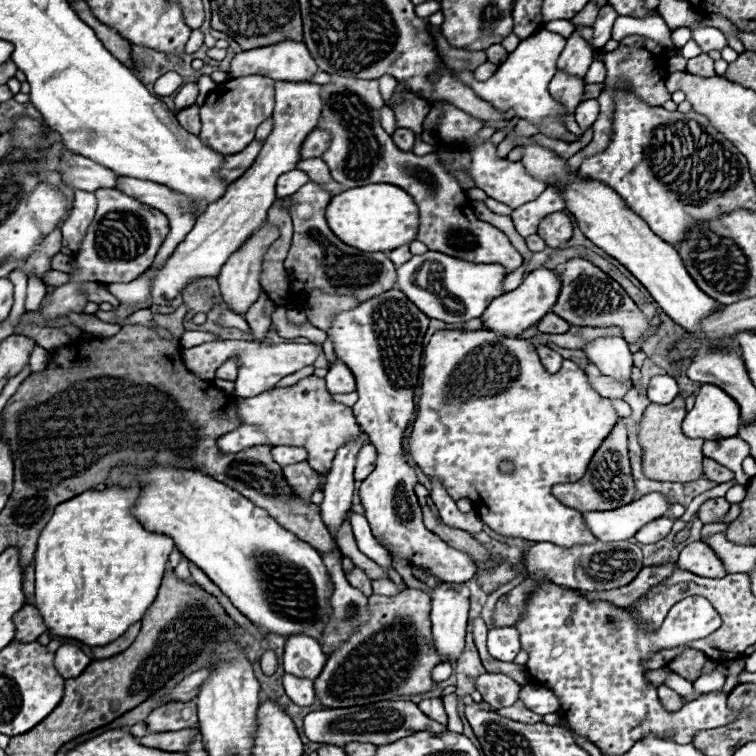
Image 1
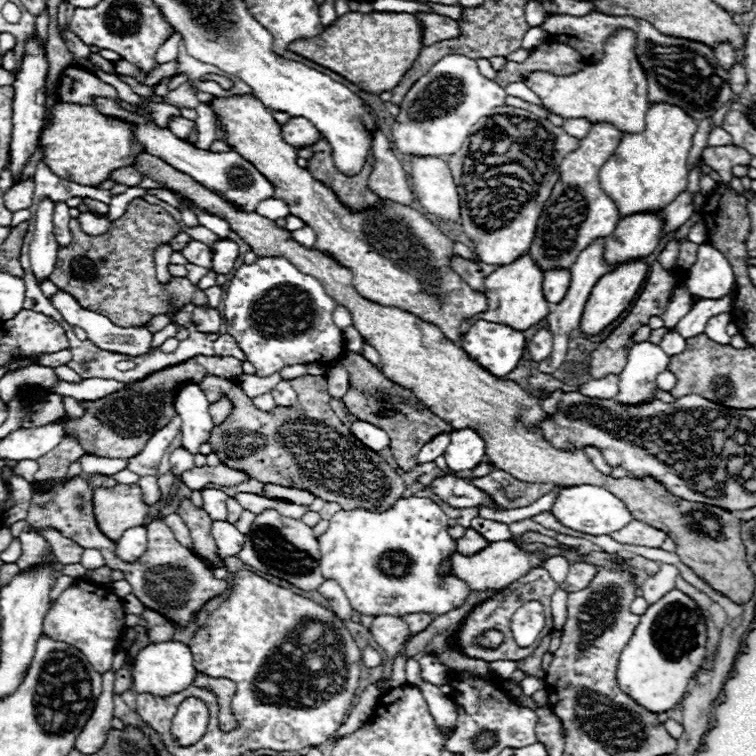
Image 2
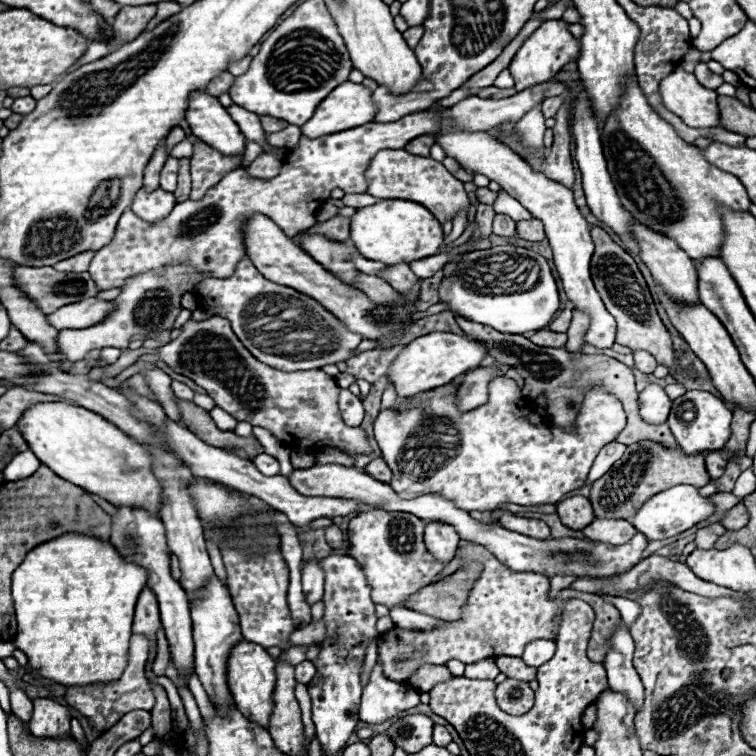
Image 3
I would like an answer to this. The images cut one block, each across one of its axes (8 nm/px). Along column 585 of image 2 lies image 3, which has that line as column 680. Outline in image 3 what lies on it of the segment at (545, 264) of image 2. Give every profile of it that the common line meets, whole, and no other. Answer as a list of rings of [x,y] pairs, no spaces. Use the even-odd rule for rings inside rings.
[[[636,78],[626,84],[626,96],[614,112],[614,120],[604,124],[600,136],[620,202],[634,214],[636,222],[676,240],[678,248],[696,262],[708,256],[720,258],[726,236],[720,208],[748,212],[752,202],[744,184],[708,164],[696,146],[676,136],[674,128],[650,108]]]

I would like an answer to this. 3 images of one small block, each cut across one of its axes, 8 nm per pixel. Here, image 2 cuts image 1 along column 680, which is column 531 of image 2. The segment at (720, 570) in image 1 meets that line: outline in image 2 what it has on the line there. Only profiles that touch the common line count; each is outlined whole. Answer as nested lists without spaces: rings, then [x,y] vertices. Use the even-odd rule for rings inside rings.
[[[508,540],[508,542],[490,542],[488,548],[484,548],[482,552],[470,558],[456,554],[452,558],[452,572],[456,572],[456,576],[460,576],[460,580],[464,580],[466,584],[472,584],[472,588],[476,590],[500,590],[542,564],[544,564],[544,554],[540,550],[528,552],[516,546],[512,540]]]

